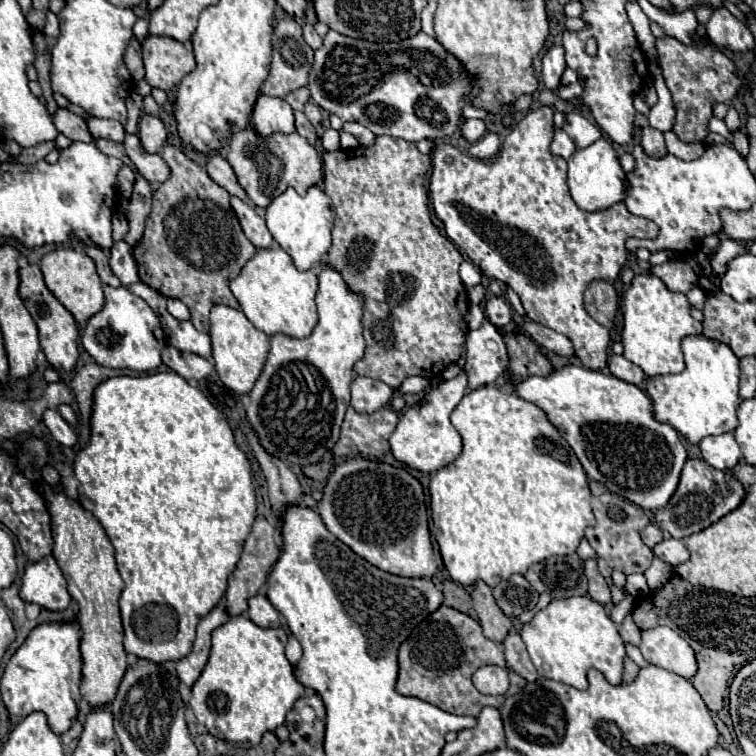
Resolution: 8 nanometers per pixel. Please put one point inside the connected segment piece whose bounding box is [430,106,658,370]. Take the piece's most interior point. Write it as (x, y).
(513, 217)

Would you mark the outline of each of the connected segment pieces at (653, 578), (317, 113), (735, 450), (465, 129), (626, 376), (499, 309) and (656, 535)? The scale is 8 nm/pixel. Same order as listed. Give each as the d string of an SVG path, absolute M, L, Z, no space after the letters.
M654 558L652 566L644 572L644 576L646 576L646 582L648 582L650 594L654 594L654 590L660 590L672 578L672 566L668 566L662 560Z
M308 102L308 104L306 104L304 114L306 114L306 118L308 118L314 126L320 124L320 120L322 120L322 108L320 108L318 104L314 104L314 102Z
M732 432L704 438L700 442L700 450L702 450L702 458L716 470L732 470L742 460L740 446L734 440Z
M464 120L460 126L460 134L466 142L476 142L486 134L486 126L482 120Z
M612 354L610 362L608 362L608 368L610 368L612 376L616 376L616 378L620 378L624 382L636 384L636 386L640 386L644 382L644 378L646 378L646 374L636 364L632 364L630 360L626 360L624 356Z
M490 296L486 300L484 314L496 328L502 328L502 326L510 324L510 320L512 320L512 310L504 296Z
M648 524L644 530L642 530L642 542L646 544L646 546L650 546L650 548L654 548L658 542L662 542L664 540L664 534L662 534L662 530L658 528L658 526L654 526L654 524Z

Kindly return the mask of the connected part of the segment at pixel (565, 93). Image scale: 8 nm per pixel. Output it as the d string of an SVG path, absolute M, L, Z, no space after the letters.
M578 78L578 82L574 82L574 84L570 84L570 86L560 86L558 96L560 96L562 100L574 100L574 98L578 98L582 92L584 92L584 80Z

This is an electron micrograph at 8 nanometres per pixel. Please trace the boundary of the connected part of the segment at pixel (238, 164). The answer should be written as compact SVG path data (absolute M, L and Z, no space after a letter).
M252 123L244 130L232 124L232 138L228 142L226 160L232 166L238 184L244 188L248 198L260 208L266 208L276 196L280 196L290 186L298 194L306 194L310 186L322 180L322 160L306 138L302 138L298 132L272 134L270 138L262 138L256 134Z

